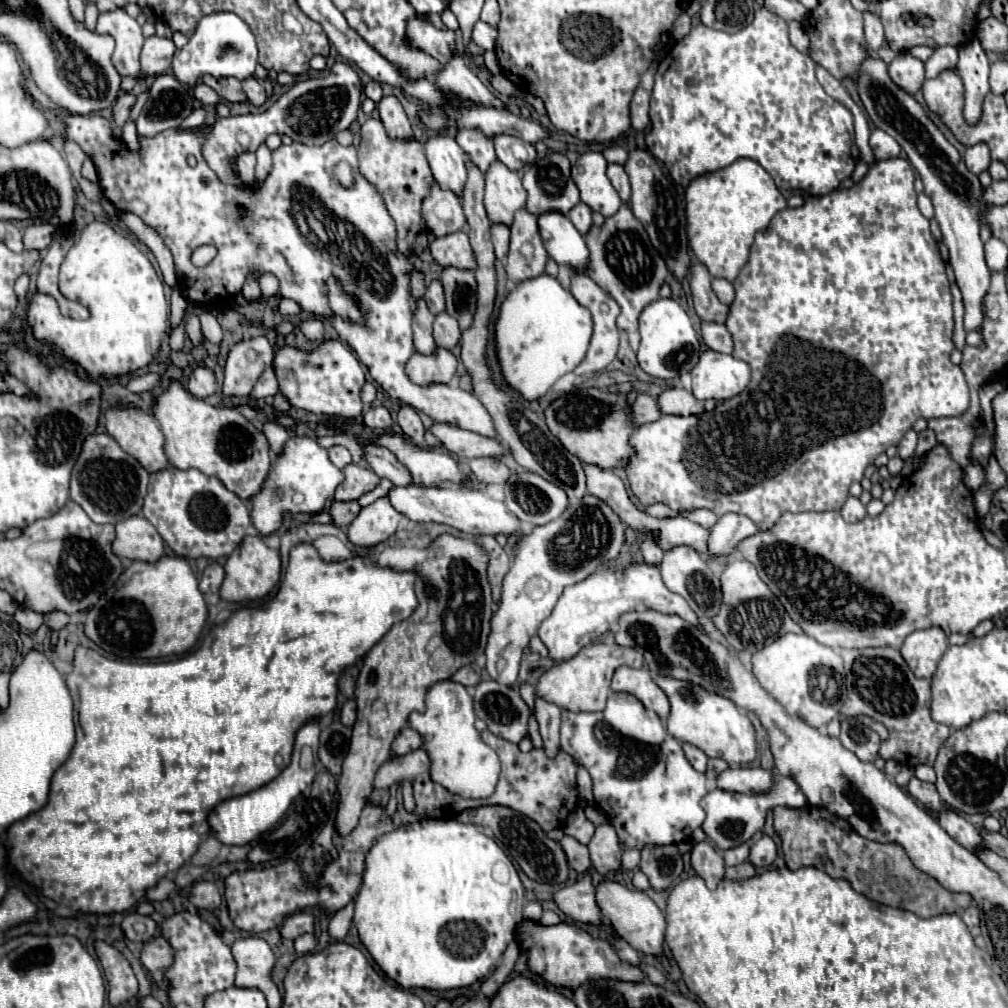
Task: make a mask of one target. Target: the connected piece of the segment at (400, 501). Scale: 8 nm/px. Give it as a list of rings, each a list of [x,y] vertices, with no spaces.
[[[396,486],[390,490],[390,502],[392,506],[416,522],[440,522],[446,526],[452,526],[464,534],[480,536],[522,536],[522,522],[508,512],[506,504],[500,500],[492,500],[484,496],[478,488],[460,488],[460,486],[448,486],[440,490],[422,488],[422,486]]]

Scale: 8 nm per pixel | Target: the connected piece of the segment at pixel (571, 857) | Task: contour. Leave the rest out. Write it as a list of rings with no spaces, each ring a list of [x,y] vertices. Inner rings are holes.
[[[564,836],[560,840],[560,846],[564,846],[564,852],[566,852],[566,858],[568,858],[568,866],[572,870],[576,870],[578,874],[586,872],[592,868],[592,862],[590,862],[590,854],[588,854],[588,848],[584,844],[580,844],[578,840],[574,840],[572,836]]]

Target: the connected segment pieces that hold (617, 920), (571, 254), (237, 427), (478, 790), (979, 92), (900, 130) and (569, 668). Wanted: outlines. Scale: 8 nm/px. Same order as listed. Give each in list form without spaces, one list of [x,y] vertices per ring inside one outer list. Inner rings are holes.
[[[604,880],[598,886],[596,896],[598,896],[598,904],[602,908],[604,918],[610,920],[610,924],[614,926],[614,930],[632,948],[636,948],[642,954],[652,954],[652,956],[660,956],[662,954],[662,950],[664,950],[662,948],[662,944],[664,944],[664,928],[666,928],[664,914],[662,914],[662,910],[644,892],[640,892],[640,890],[628,890],[622,884]]]
[[[548,210],[538,216],[538,230],[546,252],[564,266],[584,270],[588,266],[588,248],[584,236],[558,210]]]
[[[170,378],[166,390],[152,402],[152,414],[164,434],[164,454],[176,468],[196,468],[208,476],[218,476],[228,490],[248,500],[260,490],[270,470],[270,446],[258,428],[228,406],[214,406],[192,396],[180,380]]]
[[[444,680],[426,694],[426,712],[412,712],[410,726],[424,738],[424,750],[432,758],[432,780],[464,798],[488,798],[498,782],[498,754],[480,740],[474,728],[472,698],[458,682]]]
[[[976,38],[960,46],[958,52],[960,52],[960,60],[956,72],[964,84],[964,118],[966,124],[974,126],[982,116],[982,100],[990,92],[988,86],[990,64]]]
[[[866,56],[862,60],[858,78],[854,82],[858,96],[868,112],[872,124],[884,132],[888,132],[908,154],[910,164],[916,168],[924,182],[924,192],[930,196],[934,204],[934,218],[942,230],[942,242],[950,250],[950,264],[956,274],[956,284],[964,298],[964,330],[980,330],[984,312],[982,300],[988,290],[990,270],[984,262],[984,248],[980,240],[980,222],[988,212],[986,202],[982,200],[984,188],[976,174],[972,174],[962,162],[958,150],[946,140],[946,136],[938,130],[938,126],[928,118],[924,106],[914,100],[908,92],[904,92],[898,84],[888,76],[888,66],[878,56]]]
[[[590,644],[584,650],[580,650],[570,660],[554,664],[550,670],[546,670],[538,684],[536,694],[544,698],[546,702],[556,704],[558,708],[570,710],[570,712],[596,712],[604,710],[608,694],[610,694],[610,680],[618,666],[630,666],[630,668],[642,668],[644,658],[632,648],[620,648],[620,646],[606,646],[606,644]]]

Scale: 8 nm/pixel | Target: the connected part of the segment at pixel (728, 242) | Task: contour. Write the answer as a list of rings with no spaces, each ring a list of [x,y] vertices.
[[[750,158],[702,174],[686,188],[686,234],[694,256],[716,278],[734,282],[748,260],[754,234],[764,230],[772,216],[786,208],[786,200],[776,188],[770,174]]]

